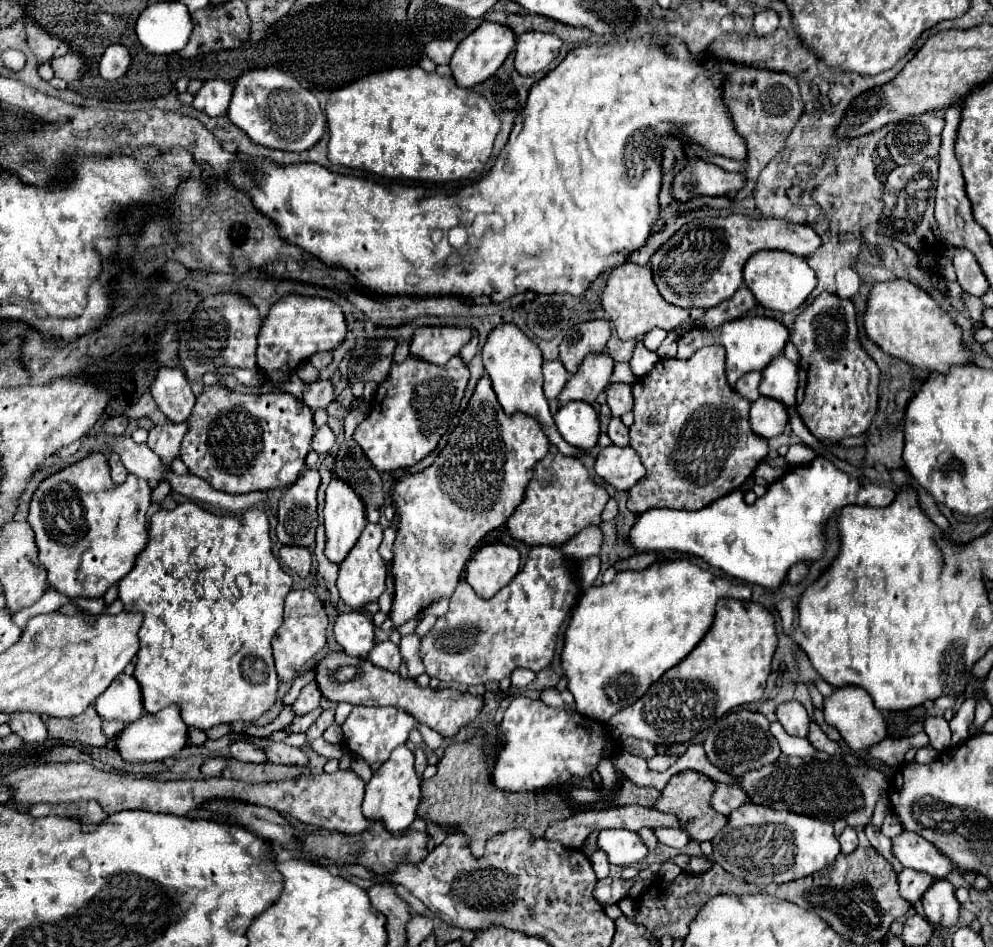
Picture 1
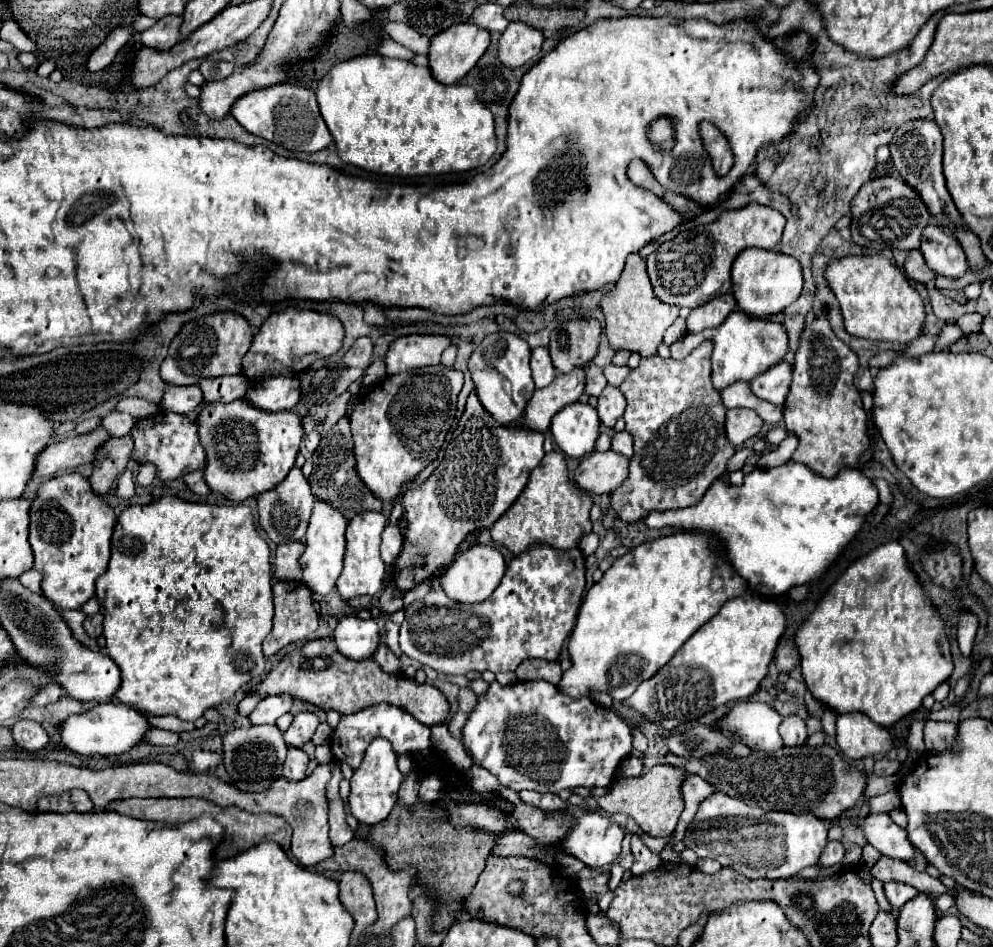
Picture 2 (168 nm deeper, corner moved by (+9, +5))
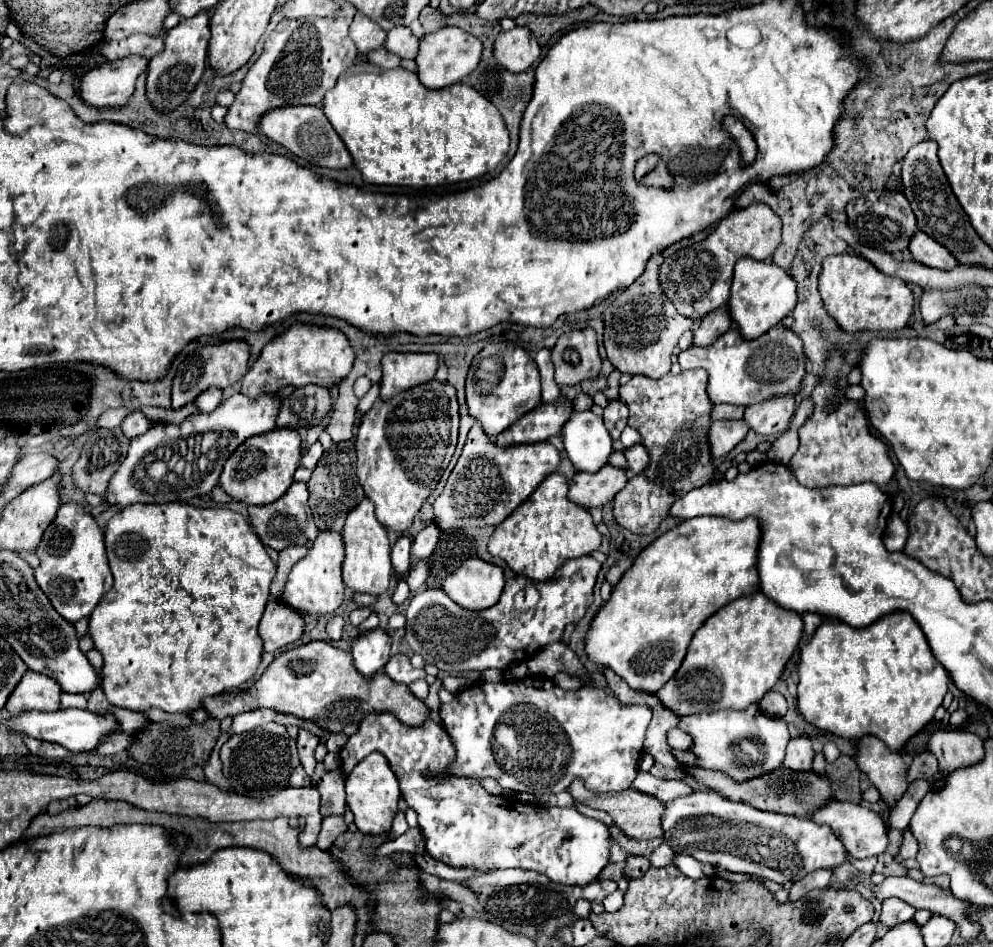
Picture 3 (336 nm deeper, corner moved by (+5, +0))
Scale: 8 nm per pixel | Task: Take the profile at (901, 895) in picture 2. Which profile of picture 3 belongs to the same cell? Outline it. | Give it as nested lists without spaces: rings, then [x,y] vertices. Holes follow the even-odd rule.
[[[891,897],[891,899],[883,901],[879,923],[887,925],[887,927],[895,927],[895,925],[899,925],[903,921],[911,921],[913,915],[915,915],[915,907]]]

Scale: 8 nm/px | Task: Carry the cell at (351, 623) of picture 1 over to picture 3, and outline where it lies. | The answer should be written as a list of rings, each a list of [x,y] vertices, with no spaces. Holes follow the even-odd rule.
[[[369,629],[359,633],[351,643],[351,655],[359,673],[371,677],[381,671],[389,659],[391,637],[383,629]]]

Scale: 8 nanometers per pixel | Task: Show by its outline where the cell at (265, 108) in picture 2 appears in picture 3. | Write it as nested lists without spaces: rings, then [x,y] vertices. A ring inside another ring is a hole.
[[[287,105],[287,107],[275,107],[267,111],[259,119],[259,131],[265,133],[269,139],[277,141],[285,149],[289,149],[293,155],[305,159],[307,163],[331,167],[331,169],[345,169],[351,165],[351,155],[345,147],[345,143],[339,139],[331,123],[327,121],[321,107],[315,105]]]

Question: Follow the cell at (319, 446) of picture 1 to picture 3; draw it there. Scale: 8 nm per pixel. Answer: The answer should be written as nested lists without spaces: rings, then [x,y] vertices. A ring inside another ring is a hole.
[[[315,441],[315,443],[313,443],[309,449],[307,449],[305,457],[301,459],[301,465],[303,465],[303,467],[309,467],[309,469],[313,469],[313,467],[317,465],[317,461],[319,461],[321,453],[323,453],[323,447],[321,447],[321,443],[319,443],[319,441]]]

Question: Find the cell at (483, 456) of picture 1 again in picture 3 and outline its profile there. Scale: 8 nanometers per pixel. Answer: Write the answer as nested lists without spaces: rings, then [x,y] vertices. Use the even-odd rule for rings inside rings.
[[[475,423],[445,489],[433,501],[435,527],[445,533],[455,533],[465,527],[499,525],[535,491],[545,475],[557,471],[559,461],[559,451],[549,441],[499,447],[489,439],[483,425]]]

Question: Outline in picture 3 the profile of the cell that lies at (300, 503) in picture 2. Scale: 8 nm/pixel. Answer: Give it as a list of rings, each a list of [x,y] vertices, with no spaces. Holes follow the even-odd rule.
[[[295,481],[289,491],[277,499],[275,503],[269,503],[269,505],[251,505],[249,507],[249,517],[251,517],[251,523],[253,523],[253,529],[255,533],[259,535],[259,539],[281,551],[285,547],[291,547],[291,545],[311,545],[317,537],[317,527],[311,519],[311,511],[309,511],[309,505],[307,505],[307,483],[301,483],[301,481]]]

